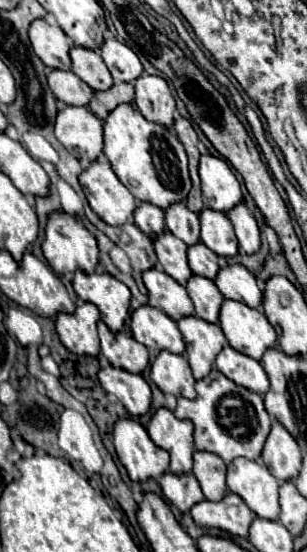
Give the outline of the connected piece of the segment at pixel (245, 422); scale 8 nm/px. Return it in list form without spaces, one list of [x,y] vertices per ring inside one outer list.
[[[213,369],[205,379],[197,381],[197,399],[177,401],[177,419],[189,419],[195,425],[195,449],[219,455],[225,463],[237,457],[247,457],[251,461],[261,457],[267,433],[271,431],[271,417],[263,407],[263,397],[235,385],[223,373]]]

